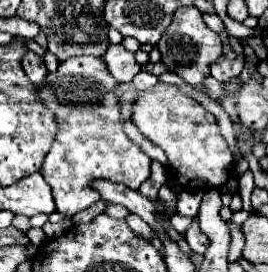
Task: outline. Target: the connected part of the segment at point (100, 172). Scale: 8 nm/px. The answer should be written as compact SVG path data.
M74 56L60 62L56 72L46 76L46 84L38 90L40 100L54 112L58 132L50 152L42 164L42 176L52 186L56 210L74 216L90 208L100 194L90 188L90 180L106 178L138 190L150 178L150 158L124 134L118 100L110 88L116 80L106 72L102 58Z

